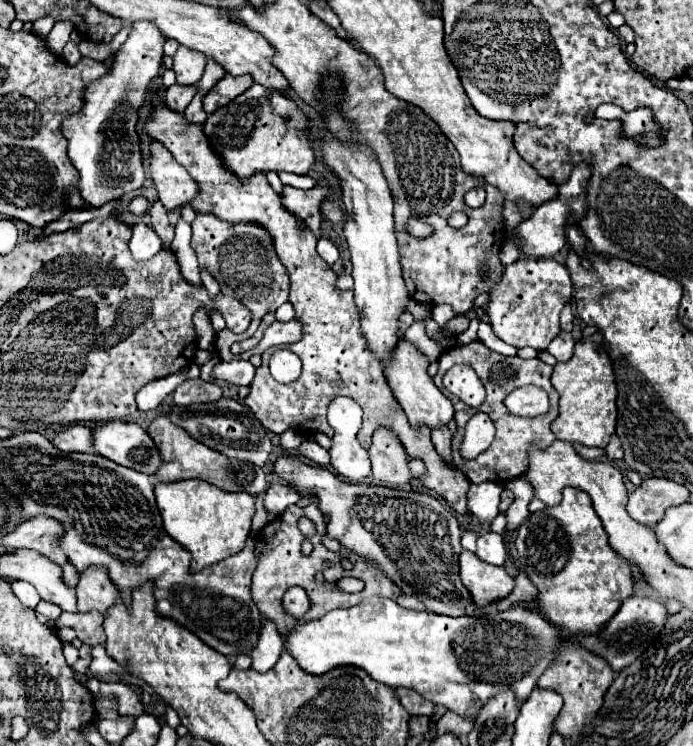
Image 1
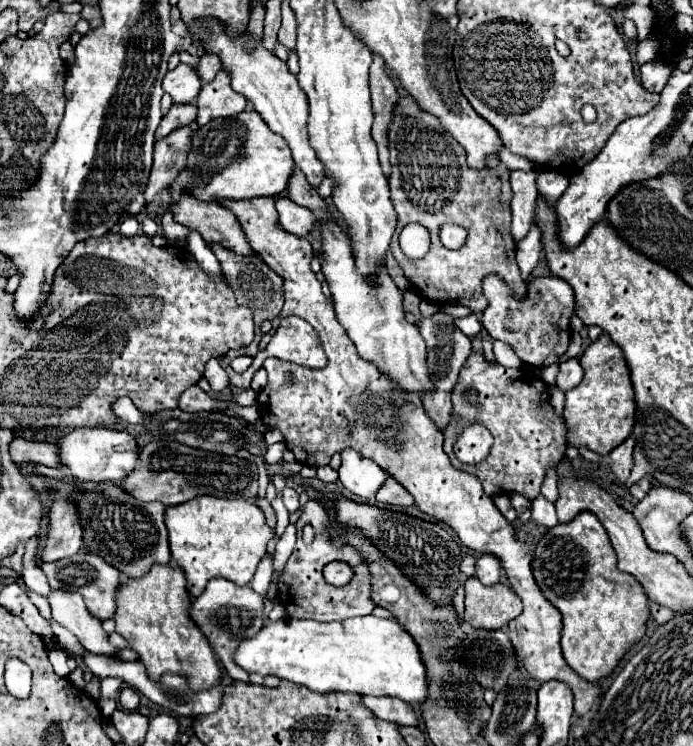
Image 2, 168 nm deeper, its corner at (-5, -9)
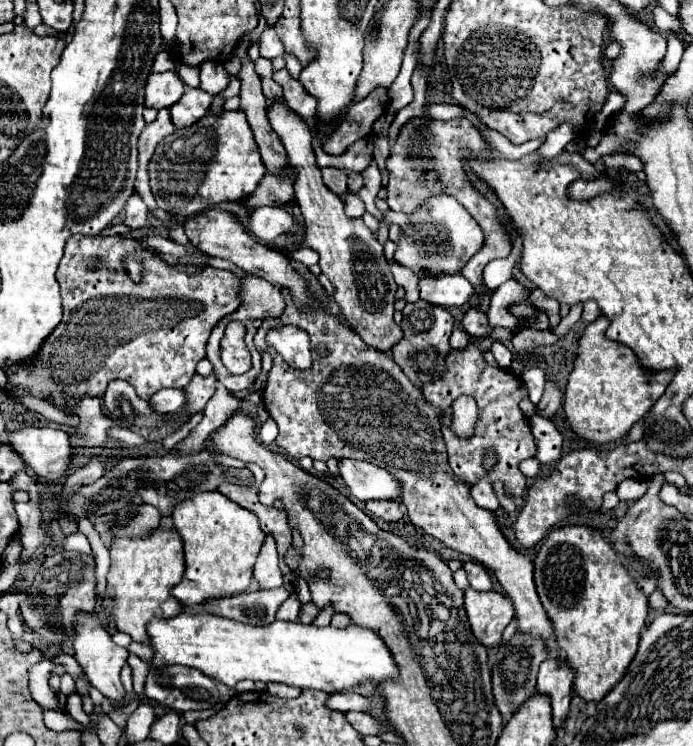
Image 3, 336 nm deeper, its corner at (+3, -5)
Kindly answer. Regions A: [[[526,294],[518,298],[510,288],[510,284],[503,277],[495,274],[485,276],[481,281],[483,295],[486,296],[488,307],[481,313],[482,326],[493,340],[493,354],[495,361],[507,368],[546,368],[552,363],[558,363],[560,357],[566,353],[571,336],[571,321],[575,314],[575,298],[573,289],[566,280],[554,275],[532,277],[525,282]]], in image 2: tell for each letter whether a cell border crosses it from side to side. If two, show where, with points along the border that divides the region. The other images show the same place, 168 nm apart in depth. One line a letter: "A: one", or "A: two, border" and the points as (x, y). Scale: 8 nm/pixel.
A: two, border (493, 341), (503, 341), (506, 343), (525, 365)

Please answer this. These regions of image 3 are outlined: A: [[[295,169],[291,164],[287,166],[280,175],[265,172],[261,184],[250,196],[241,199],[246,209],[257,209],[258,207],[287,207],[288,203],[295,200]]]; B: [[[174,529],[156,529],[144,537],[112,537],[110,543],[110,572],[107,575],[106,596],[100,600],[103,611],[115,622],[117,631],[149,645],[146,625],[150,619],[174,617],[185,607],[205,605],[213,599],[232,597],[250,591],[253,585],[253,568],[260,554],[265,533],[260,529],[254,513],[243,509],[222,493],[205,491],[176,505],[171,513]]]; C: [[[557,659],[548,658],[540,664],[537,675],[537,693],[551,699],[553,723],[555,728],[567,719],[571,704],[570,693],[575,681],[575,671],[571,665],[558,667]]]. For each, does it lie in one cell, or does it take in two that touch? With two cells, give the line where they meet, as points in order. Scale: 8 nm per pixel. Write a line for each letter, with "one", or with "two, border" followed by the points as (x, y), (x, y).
A: one
B: two, border (174, 527), (182, 542), (184, 570), (170, 593), (183, 607)
C: one

